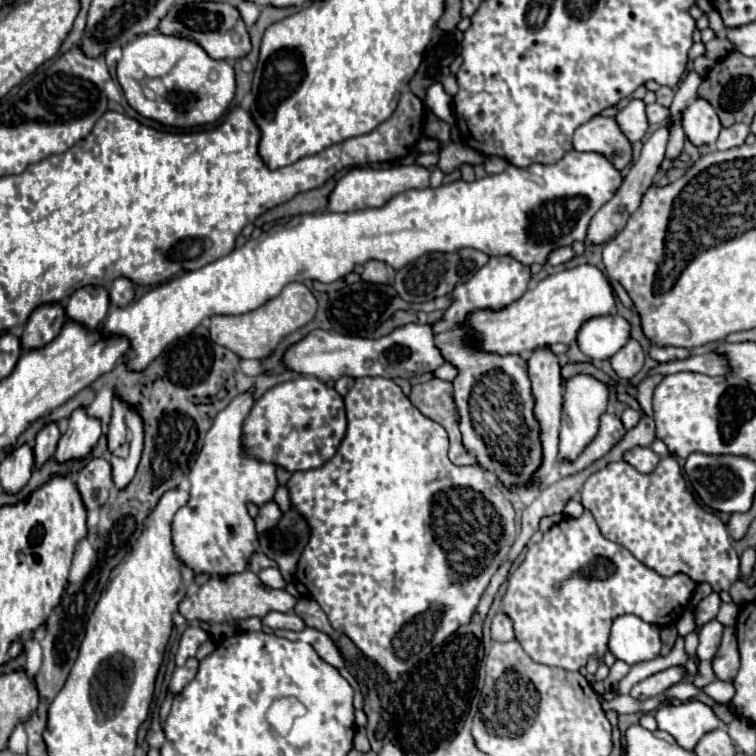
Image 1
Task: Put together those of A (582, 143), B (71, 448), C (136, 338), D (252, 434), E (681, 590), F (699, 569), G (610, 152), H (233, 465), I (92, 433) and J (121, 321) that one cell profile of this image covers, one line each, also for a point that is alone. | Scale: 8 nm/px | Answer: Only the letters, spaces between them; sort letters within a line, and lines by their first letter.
A G
B I
C J
D
E
F
H

